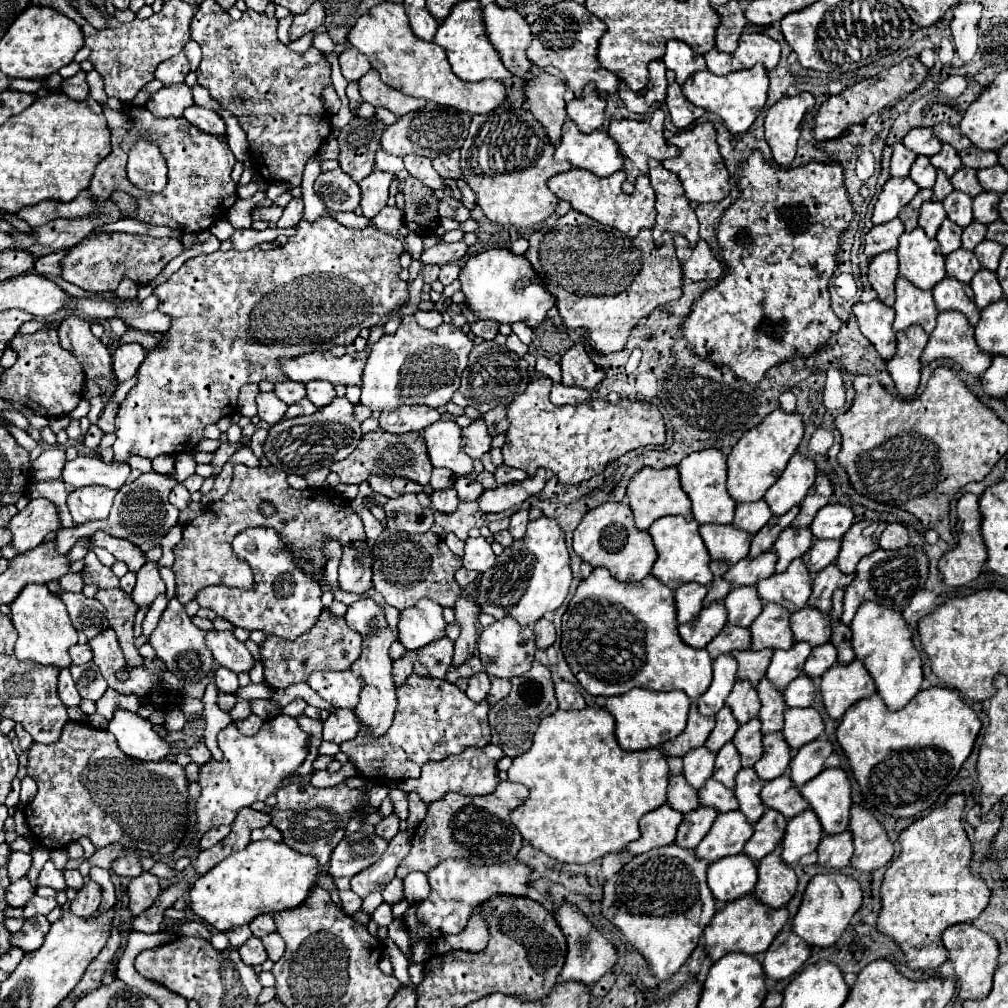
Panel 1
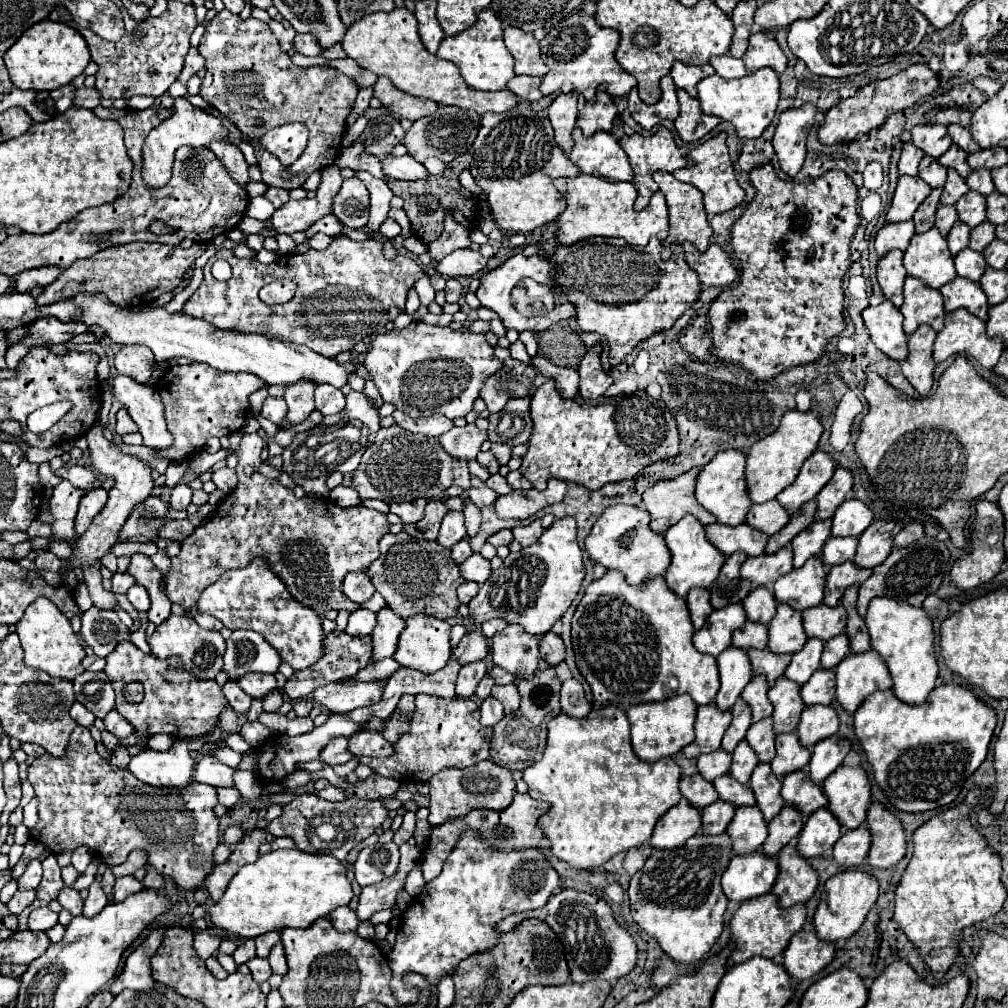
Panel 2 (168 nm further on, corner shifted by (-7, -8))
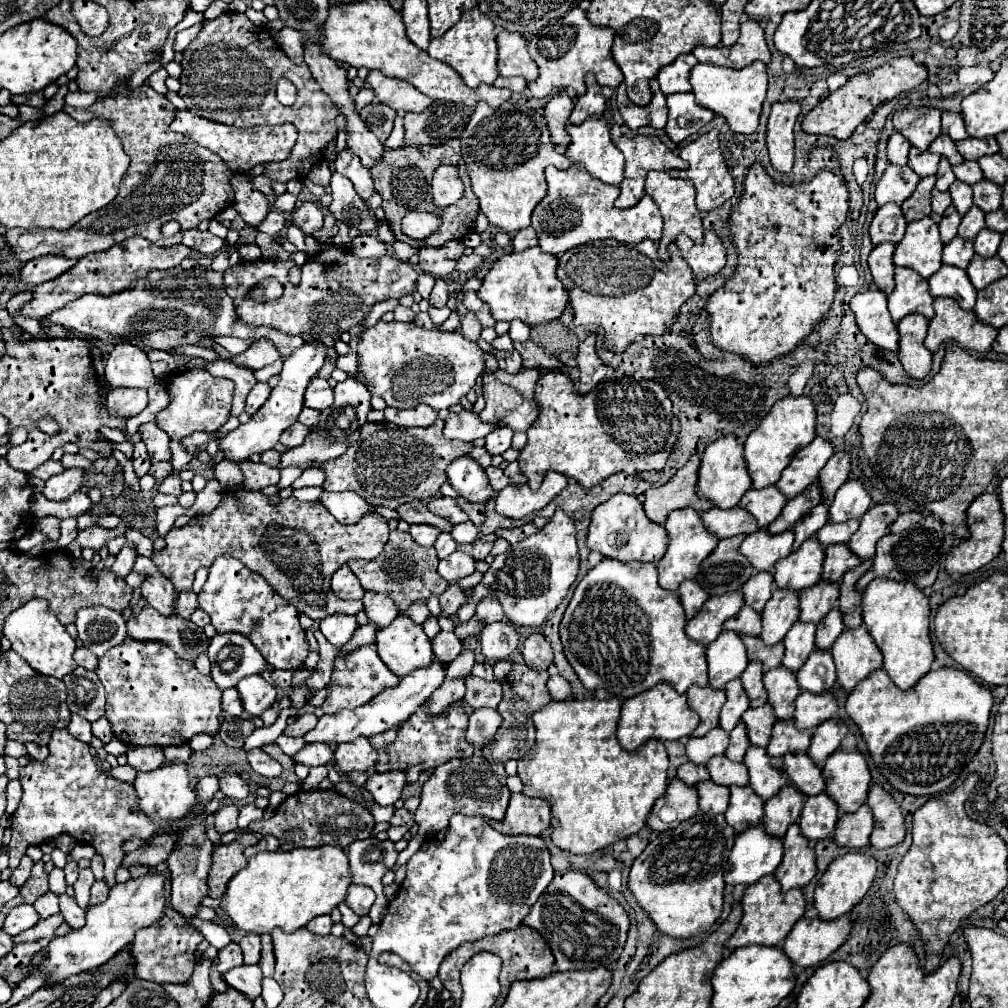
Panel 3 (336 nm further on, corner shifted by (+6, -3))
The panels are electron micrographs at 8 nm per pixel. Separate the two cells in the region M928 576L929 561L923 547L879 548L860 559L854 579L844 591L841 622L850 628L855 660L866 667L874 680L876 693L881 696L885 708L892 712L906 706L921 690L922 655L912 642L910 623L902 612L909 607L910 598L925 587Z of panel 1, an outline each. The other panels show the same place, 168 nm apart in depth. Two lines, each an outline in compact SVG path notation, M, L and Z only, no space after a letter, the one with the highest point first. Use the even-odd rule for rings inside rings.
M907 545L898 550L876 549L872 554L860 559L854 579L844 591L842 624L850 627L855 612L863 603L879 604L895 612L904 612L909 607L910 598L925 587L928 576L929 561L923 547Z
M863 603L855 612L849 627L855 660L866 667L874 680L876 693L881 696L885 708L892 712L906 706L921 690L923 681L922 655L912 642L913 634L909 625L901 612L879 604Z

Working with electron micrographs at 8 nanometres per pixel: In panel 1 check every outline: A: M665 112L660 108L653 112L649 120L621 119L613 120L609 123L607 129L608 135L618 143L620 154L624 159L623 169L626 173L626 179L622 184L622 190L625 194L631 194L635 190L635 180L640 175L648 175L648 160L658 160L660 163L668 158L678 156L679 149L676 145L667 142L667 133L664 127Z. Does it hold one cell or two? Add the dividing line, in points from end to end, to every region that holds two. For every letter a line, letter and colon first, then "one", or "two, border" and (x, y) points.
A: one

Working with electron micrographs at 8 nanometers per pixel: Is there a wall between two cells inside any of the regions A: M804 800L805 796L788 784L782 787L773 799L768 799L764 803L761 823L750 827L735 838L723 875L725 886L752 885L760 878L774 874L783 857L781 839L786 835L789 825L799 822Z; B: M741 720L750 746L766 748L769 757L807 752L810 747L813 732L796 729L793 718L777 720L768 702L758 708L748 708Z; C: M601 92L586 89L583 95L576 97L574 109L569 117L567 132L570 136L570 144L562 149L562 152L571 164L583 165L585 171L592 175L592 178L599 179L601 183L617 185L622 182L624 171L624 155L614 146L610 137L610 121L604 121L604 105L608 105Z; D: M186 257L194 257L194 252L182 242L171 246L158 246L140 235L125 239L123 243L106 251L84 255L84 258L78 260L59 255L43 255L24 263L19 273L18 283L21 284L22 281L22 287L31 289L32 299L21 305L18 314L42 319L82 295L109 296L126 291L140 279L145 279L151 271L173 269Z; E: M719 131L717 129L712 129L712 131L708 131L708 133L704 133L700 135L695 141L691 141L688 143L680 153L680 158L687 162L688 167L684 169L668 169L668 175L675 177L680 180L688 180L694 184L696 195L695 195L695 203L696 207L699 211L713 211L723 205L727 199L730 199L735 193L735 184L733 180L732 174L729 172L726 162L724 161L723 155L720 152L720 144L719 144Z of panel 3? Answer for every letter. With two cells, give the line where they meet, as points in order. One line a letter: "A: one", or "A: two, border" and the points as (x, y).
A: two, border (761, 821), (763, 829), (780, 840)
B: two, border (777, 720), (771, 727), (766, 747)
C: two, border (603, 117), (591, 115), (580, 124), (569, 124)
D: two, border (77, 260), (70, 268), (54, 278), (40, 282), (31, 289)
E: one

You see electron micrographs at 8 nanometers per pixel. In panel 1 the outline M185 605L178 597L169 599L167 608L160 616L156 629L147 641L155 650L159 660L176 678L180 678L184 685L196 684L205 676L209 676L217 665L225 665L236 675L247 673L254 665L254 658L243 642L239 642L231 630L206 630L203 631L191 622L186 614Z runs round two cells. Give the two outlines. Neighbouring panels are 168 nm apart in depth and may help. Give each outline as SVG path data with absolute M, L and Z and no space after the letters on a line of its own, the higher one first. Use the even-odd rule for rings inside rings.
M178 597L169 599L167 608L160 616L156 629L152 632L147 641L155 650L159 660L165 665L176 678L180 678L184 685L196 684L205 676L209 676L210 671L217 667L213 654L210 653L205 644L205 631L191 622L190 616L186 614L185 605Z
M206 630L205 644L217 665L225 665L236 675L247 673L254 665L254 658L243 642L231 630Z

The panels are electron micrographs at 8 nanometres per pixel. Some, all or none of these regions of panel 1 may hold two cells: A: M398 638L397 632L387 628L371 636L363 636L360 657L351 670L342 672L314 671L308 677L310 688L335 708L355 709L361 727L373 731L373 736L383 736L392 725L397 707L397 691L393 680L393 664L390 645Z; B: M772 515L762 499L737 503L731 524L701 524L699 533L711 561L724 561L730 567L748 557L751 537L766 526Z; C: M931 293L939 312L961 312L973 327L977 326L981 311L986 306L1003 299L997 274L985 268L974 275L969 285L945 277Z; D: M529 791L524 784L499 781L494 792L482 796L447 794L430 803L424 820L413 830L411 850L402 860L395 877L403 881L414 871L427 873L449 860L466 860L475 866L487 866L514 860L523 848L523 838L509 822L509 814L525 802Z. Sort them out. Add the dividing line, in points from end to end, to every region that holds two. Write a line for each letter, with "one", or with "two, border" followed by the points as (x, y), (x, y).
A: two, border (351, 670), (362, 683), (355, 709)
B: two, border (730, 524), (737, 529), (746, 531), (751, 536)
C: two, border (970, 285), (973, 301), (980, 311)
D: one

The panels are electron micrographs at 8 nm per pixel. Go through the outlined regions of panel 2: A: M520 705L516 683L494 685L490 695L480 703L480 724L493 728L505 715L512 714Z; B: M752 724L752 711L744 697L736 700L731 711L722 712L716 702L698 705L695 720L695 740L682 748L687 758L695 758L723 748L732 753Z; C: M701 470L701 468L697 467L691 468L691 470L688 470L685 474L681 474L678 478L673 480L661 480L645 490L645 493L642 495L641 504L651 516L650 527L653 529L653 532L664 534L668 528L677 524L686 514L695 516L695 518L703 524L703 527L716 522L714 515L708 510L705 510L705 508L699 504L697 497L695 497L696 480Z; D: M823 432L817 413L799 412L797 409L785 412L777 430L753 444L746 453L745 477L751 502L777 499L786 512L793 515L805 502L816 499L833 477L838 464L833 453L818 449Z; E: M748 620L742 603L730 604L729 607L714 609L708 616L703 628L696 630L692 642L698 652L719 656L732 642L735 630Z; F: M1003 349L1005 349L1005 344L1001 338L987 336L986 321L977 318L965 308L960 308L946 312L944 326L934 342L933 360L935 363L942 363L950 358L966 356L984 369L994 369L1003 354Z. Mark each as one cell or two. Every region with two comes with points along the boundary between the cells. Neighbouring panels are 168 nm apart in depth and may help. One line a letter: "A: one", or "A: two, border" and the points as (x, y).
A: two, border (490, 695), (503, 706), (503, 711), (506, 714)
B: two, border (731, 711), (730, 722), (721, 738), (721, 747)
C: one
D: two, border (818, 449), (800, 466), (794, 480), (776, 498)
E: one
F: one

